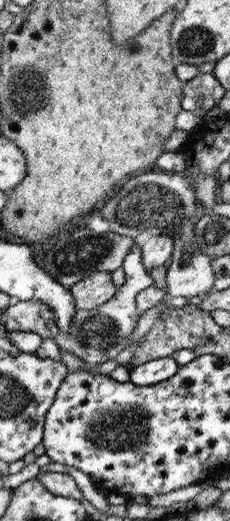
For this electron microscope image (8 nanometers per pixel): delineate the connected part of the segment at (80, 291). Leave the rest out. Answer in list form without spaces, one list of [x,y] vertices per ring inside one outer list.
[[[91,272],[88,277],[80,278],[79,282],[70,288],[71,294],[76,297],[76,310],[88,311],[108,302],[117,294],[117,290],[111,272]]]

